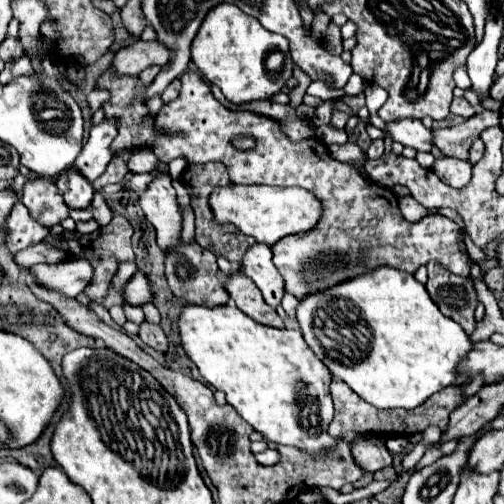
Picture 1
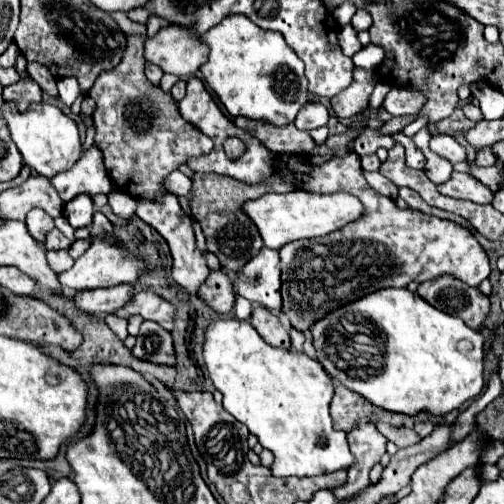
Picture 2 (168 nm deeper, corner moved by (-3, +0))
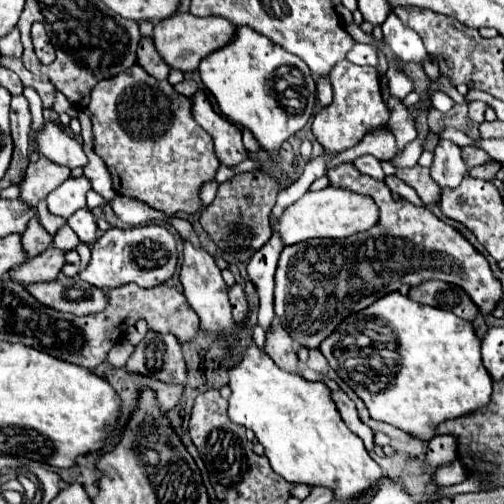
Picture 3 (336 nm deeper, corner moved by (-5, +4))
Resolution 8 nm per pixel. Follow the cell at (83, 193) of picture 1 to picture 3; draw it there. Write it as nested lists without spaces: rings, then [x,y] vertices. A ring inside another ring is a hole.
[[[88,209],[76,211],[76,213],[68,219],[68,225],[74,229],[74,233],[76,233],[76,235],[80,237],[80,241],[86,243],[86,245],[92,245],[92,243],[98,239],[98,235],[100,235],[100,231],[98,231],[98,227],[96,227],[96,221],[94,221],[94,215],[92,215]]]

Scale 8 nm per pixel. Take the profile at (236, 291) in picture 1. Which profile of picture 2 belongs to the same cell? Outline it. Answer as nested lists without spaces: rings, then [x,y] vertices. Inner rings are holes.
[[[254,305],[254,311],[250,315],[252,327],[262,335],[262,339],[274,347],[290,347],[290,335],[286,327],[280,323],[276,315],[270,313],[270,309],[264,309],[264,305]]]

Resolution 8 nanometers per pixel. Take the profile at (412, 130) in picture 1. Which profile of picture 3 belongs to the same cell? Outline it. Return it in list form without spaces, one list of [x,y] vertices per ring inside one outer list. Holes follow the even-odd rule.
[[[476,145],[462,147],[462,159],[464,159],[464,163],[468,165],[468,169],[480,167],[480,165],[486,165],[486,163],[492,161],[492,157],[490,157],[484,149],[480,149],[480,147],[476,147]]]

